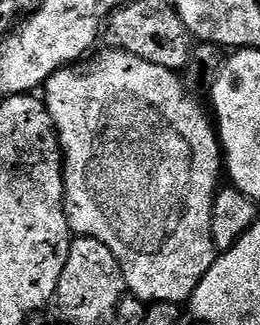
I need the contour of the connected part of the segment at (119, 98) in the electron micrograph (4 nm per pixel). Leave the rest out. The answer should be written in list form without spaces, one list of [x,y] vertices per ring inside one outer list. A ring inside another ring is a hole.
[[[103,50],[103,55],[94,63],[91,71],[82,71],[73,75],[73,70],[63,69],[51,75],[44,84],[44,102],[58,131],[58,144],[62,146],[64,170],[62,180],[66,186],[66,216],[71,232],[83,239],[95,239],[100,245],[112,249],[112,257],[122,270],[122,280],[126,282],[126,291],[141,299],[143,303],[185,304],[194,296],[196,285],[204,281],[208,269],[212,269],[216,252],[212,241],[212,205],[220,190],[218,178],[224,175],[224,156],[222,144],[218,141],[216,123],[213,118],[197,103],[195,96],[186,90],[185,82],[175,72],[160,65],[152,65],[127,51]]]

